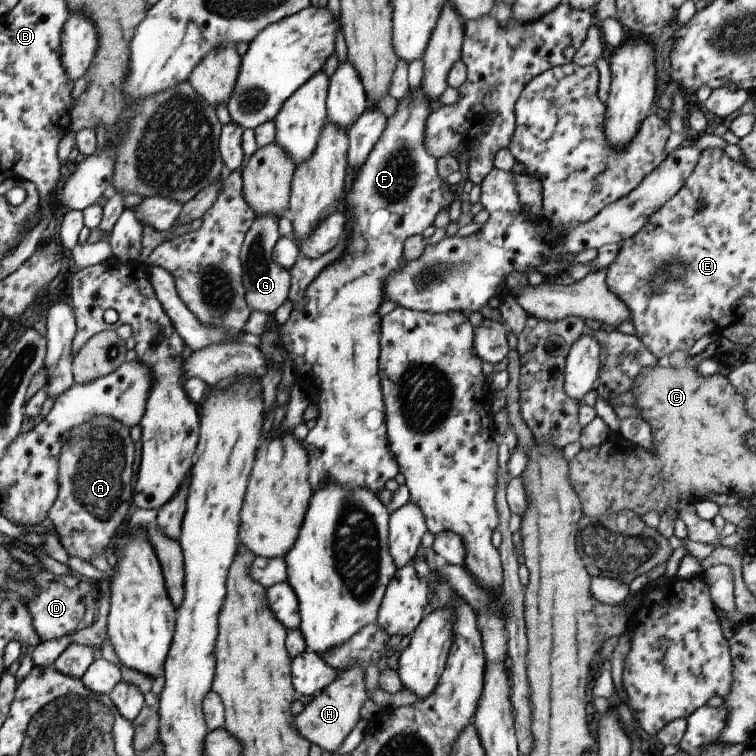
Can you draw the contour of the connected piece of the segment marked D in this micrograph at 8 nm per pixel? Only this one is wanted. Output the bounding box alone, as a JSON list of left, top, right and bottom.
[21,570,96,641]

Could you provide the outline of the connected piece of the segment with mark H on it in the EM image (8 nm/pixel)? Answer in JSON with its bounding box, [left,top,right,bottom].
[297,665,368,753]

